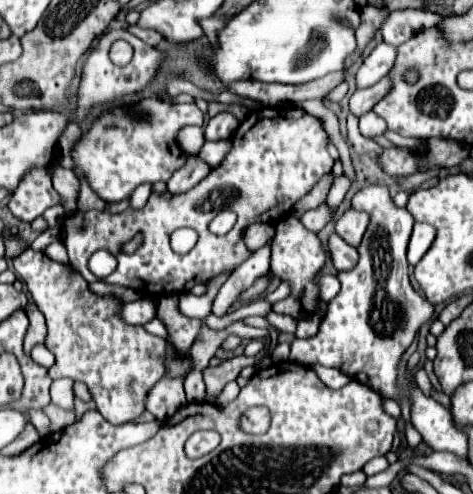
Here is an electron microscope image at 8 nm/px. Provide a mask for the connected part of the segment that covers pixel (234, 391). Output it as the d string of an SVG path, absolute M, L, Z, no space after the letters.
M229 382L225 388L223 388L223 392L217 396L217 406L227 406L229 402L233 402L235 398L237 398L237 394L239 394L239 386L237 386L237 382Z

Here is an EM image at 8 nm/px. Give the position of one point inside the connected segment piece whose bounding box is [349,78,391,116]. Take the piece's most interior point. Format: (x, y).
(362, 101)

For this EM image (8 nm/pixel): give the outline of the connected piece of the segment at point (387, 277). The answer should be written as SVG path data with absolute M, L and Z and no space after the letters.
M367 186L359 190L353 196L353 208L355 210L365 210L371 220L369 226L363 234L363 240L357 248L361 262L349 272L339 272L337 278L341 282L341 292L329 302L327 316L321 322L321 328L317 336L307 338L307 340L293 340L291 342L291 362L299 362L303 366L311 364L321 364L329 368L339 368L353 380L359 380L361 384L367 384L375 392L379 392L383 398L397 400L399 398L399 388L397 388L397 364L401 354L409 348L413 342L413 336L421 328L423 322L427 322L433 316L433 304L427 302L423 296L419 296L411 282L409 282L409 264L407 264L407 242L415 224L415 218L407 212L407 208L395 206L389 188L387 186Z

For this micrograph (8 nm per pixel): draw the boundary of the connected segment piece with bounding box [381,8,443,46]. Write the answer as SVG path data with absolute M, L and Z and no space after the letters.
M413 8L395 10L395 12L391 12L391 16L381 26L383 42L391 44L391 46L403 44L415 32L421 32L423 28L431 28L431 26L439 24L441 20L443 20L441 14L435 14L429 10L413 10Z

